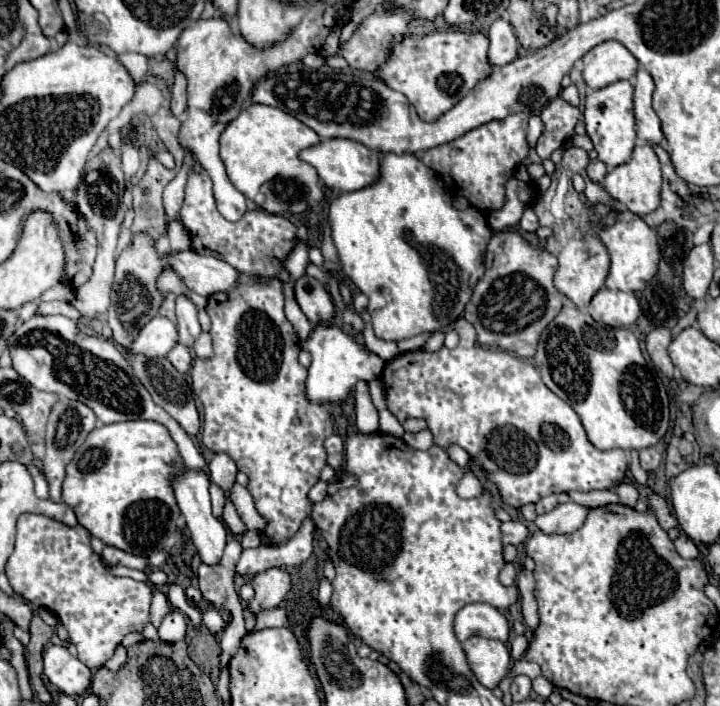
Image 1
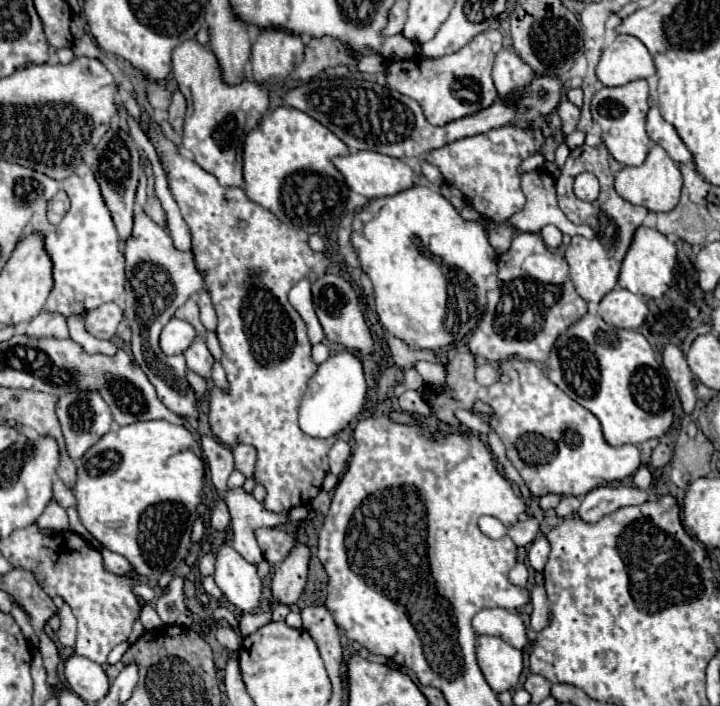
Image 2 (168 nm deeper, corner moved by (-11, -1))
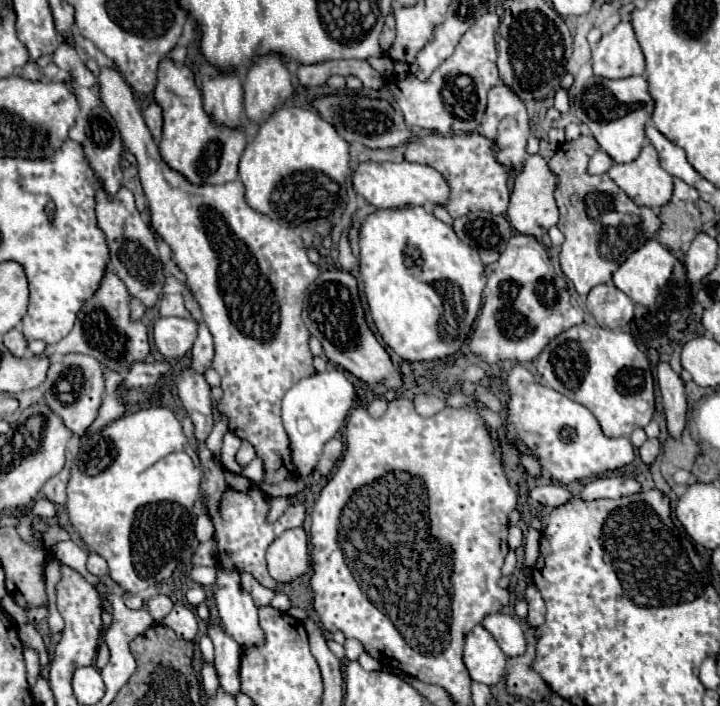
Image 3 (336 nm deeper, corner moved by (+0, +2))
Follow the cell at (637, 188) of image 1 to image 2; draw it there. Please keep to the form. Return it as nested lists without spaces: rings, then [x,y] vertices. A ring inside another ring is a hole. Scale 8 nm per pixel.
[[[653,146],[641,166],[635,168],[625,166],[615,174],[615,190],[619,192],[619,196],[631,204],[645,206],[651,212],[671,212],[679,202],[681,186],[683,186],[683,176],[679,168],[661,146]]]

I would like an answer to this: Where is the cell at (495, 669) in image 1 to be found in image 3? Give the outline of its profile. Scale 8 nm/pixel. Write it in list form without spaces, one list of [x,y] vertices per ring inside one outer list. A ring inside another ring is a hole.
[[[476,625],[466,635],[464,665],[468,667],[472,681],[484,685],[496,685],[506,675],[506,655],[482,625]]]

